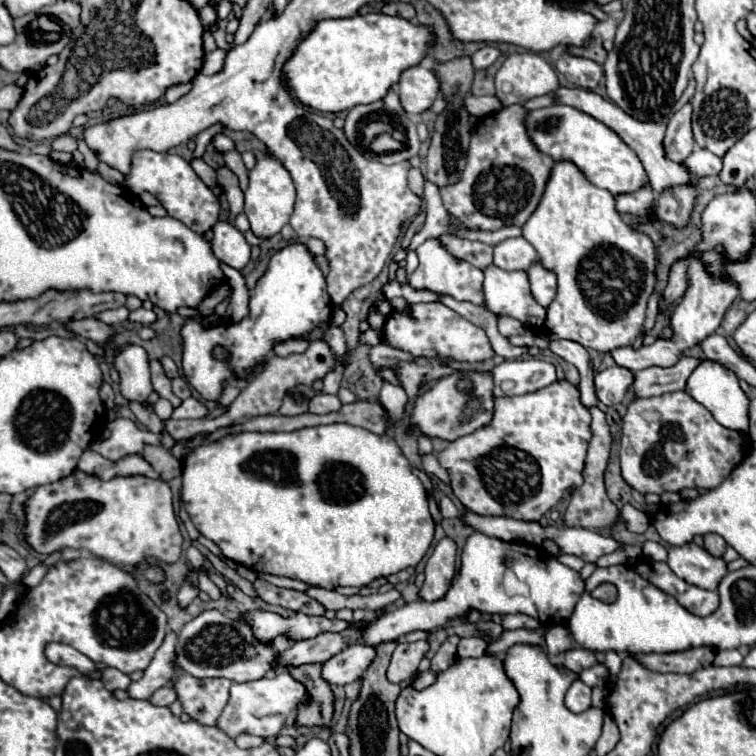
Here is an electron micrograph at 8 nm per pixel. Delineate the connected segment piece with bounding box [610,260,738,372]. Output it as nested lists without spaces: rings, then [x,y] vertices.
[[[692,260],[690,268],[688,268],[688,290],[684,294],[684,298],[680,300],[680,304],[674,308],[672,316],[670,316],[670,328],[672,328],[672,338],[658,338],[652,346],[642,346],[640,350],[632,350],[630,346],[626,348],[616,348],[610,352],[610,356],[614,358],[614,362],[622,368],[628,368],[632,372],[636,370],[644,370],[650,366],[660,366],[660,368],[668,368],[674,366],[680,356],[694,348],[696,344],[700,344],[706,336],[714,334],[716,328],[720,326],[726,308],[738,298],[738,286],[734,282],[728,280],[720,280],[710,276],[704,270],[704,264],[700,260]]]

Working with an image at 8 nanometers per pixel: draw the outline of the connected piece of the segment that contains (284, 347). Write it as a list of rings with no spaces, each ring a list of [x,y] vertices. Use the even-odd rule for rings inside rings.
[[[292,338],[292,340],[284,340],[284,342],[276,342],[272,352],[278,354],[278,356],[288,356],[288,354],[300,354],[300,352],[304,352],[306,348],[308,348],[306,340],[302,340],[302,342],[298,344],[298,340]]]

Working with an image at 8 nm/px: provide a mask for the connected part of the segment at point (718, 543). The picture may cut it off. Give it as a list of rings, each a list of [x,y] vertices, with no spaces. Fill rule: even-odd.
[[[706,534],[706,536],[704,536],[704,548],[706,548],[712,556],[720,556],[720,558],[722,558],[722,554],[724,554],[724,550],[726,550],[726,542],[724,542],[724,538],[718,536],[718,534]]]

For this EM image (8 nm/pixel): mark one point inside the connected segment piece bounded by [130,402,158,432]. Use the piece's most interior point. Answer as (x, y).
(145, 414)

